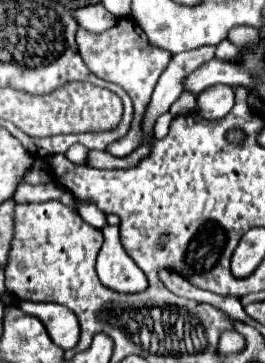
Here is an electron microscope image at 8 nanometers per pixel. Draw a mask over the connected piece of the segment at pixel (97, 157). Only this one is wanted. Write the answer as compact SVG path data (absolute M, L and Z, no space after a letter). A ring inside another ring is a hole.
M139 148L125 158L115 158L109 152L89 150L87 152L87 166L93 166L93 168L129 168L129 166L135 166L147 154L149 154L149 148Z

